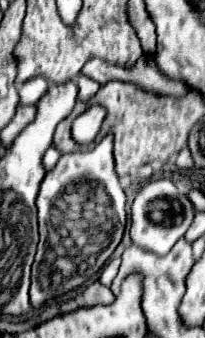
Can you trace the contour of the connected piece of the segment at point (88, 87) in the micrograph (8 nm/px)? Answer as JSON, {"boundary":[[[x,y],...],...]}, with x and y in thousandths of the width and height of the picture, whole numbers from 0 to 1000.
{"boundary":[[[380,228],[376,231],[380,263],[390,263],[390,275],[380,275],[376,290],[390,299],[434,299],[444,287],[459,287],[459,275],[488,263],[488,251],[468,246],[468,240],[449,240],[449,234],[429,234],[429,228]]]}

